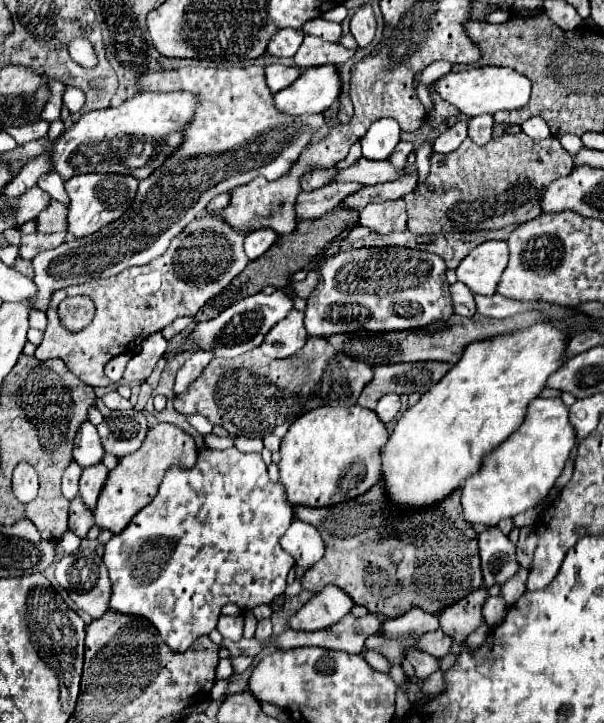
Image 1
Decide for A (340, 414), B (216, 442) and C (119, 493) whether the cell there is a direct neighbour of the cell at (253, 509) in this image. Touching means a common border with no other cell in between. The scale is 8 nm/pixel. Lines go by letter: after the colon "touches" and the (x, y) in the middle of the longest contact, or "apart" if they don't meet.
A: touches (285, 494)
B: touches (219, 449)
C: touches (157, 491)

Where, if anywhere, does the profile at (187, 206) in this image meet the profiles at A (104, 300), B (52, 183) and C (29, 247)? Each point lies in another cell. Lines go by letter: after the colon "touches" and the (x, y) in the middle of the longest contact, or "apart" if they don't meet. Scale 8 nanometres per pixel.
A: touches (126, 267)
B: apart
C: touches (51, 249)

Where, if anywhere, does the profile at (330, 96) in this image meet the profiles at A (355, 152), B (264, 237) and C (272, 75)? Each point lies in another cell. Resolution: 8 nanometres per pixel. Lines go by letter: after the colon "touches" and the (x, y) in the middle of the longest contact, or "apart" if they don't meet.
A: apart
B: apart
C: touches (289, 84)

